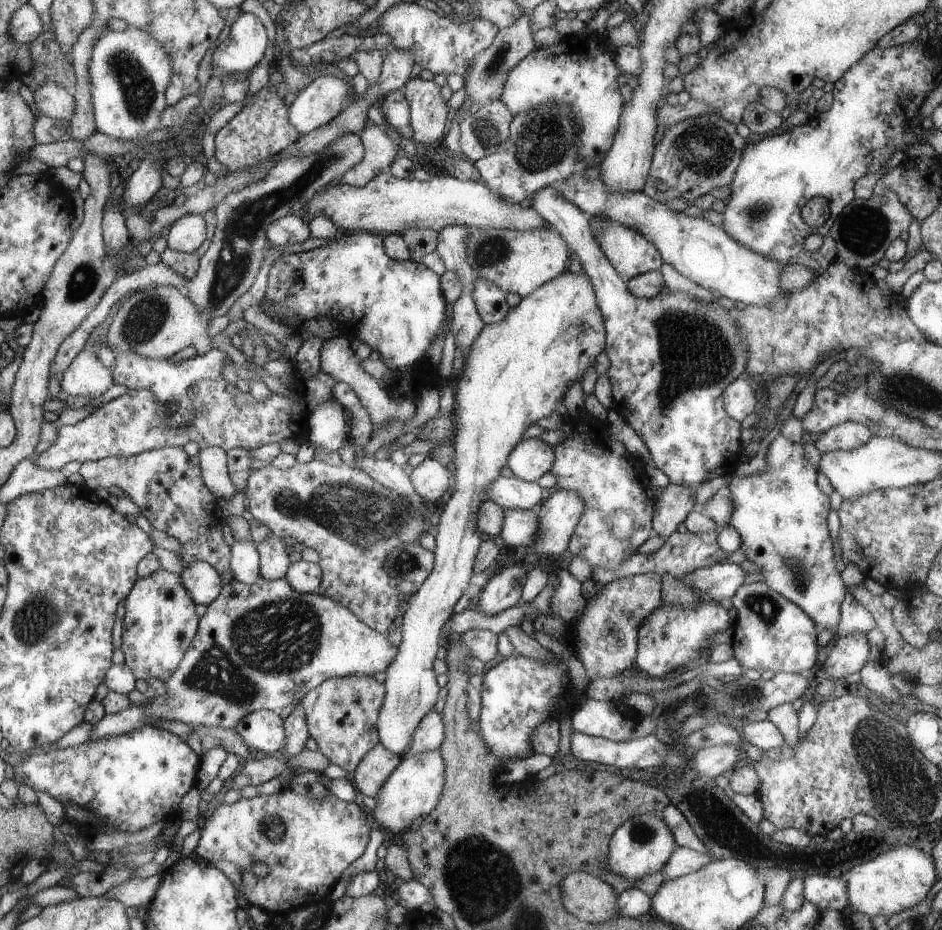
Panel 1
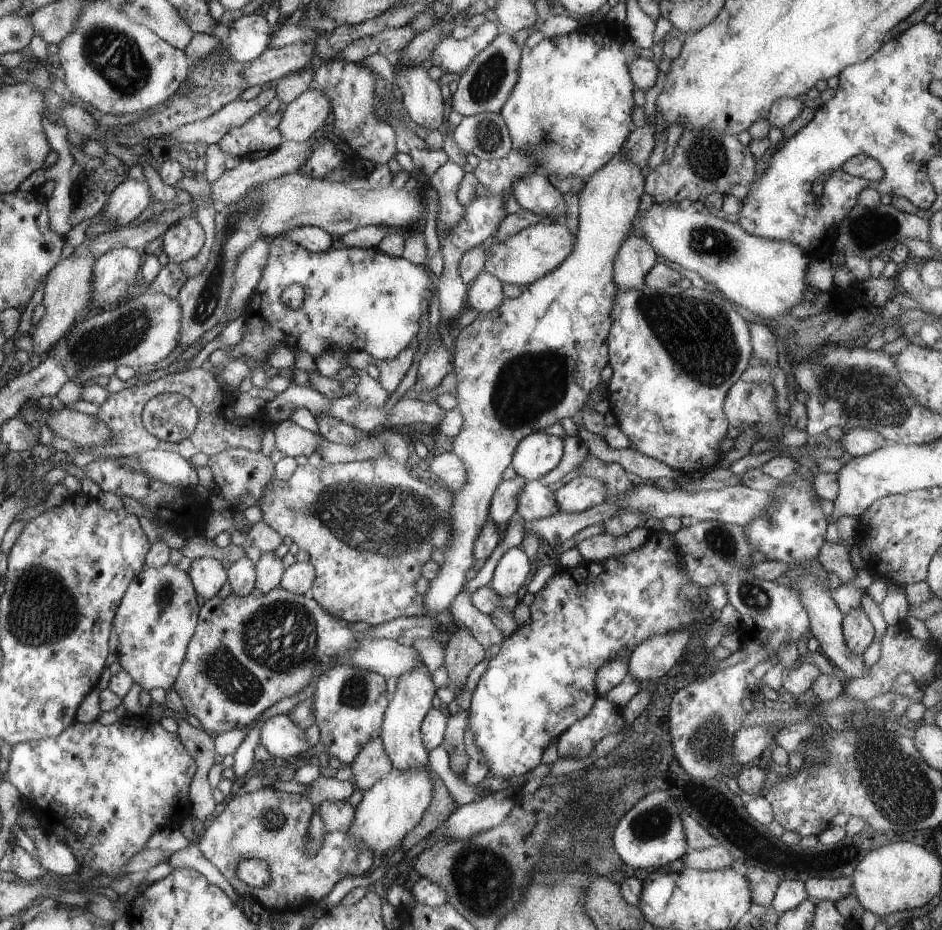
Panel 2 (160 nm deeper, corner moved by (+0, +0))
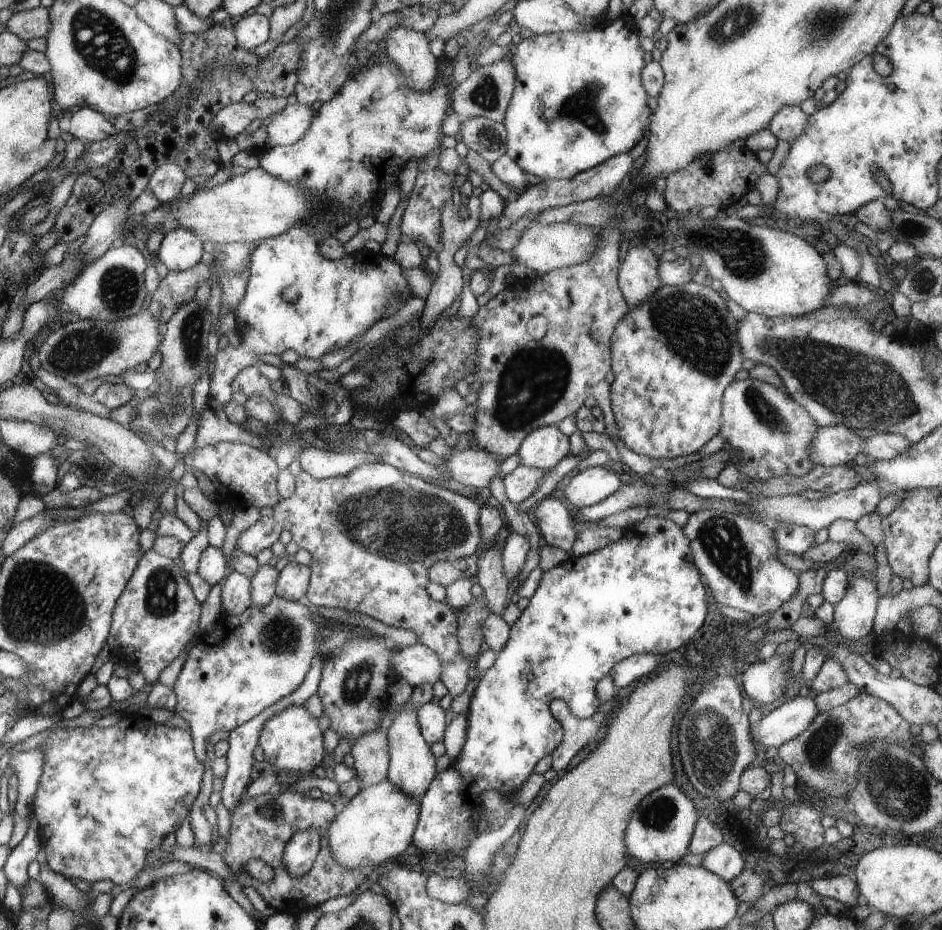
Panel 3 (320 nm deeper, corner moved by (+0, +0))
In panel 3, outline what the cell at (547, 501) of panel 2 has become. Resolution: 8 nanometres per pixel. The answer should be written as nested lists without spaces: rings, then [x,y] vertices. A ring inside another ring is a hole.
[[[549,495],[540,501],[537,508],[530,513],[534,523],[552,547],[560,548],[570,555],[570,550],[577,542],[576,522],[568,508],[560,500]]]

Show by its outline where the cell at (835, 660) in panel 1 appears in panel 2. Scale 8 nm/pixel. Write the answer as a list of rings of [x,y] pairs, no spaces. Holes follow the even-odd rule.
[[[861,606],[843,616],[841,629],[849,649],[857,655],[873,643],[875,628]]]

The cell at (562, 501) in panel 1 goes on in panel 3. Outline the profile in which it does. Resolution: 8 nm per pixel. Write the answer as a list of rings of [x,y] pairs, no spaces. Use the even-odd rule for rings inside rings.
[[[594,466],[578,472],[563,490],[567,501],[580,509],[600,503],[621,487],[622,480],[616,472]]]

